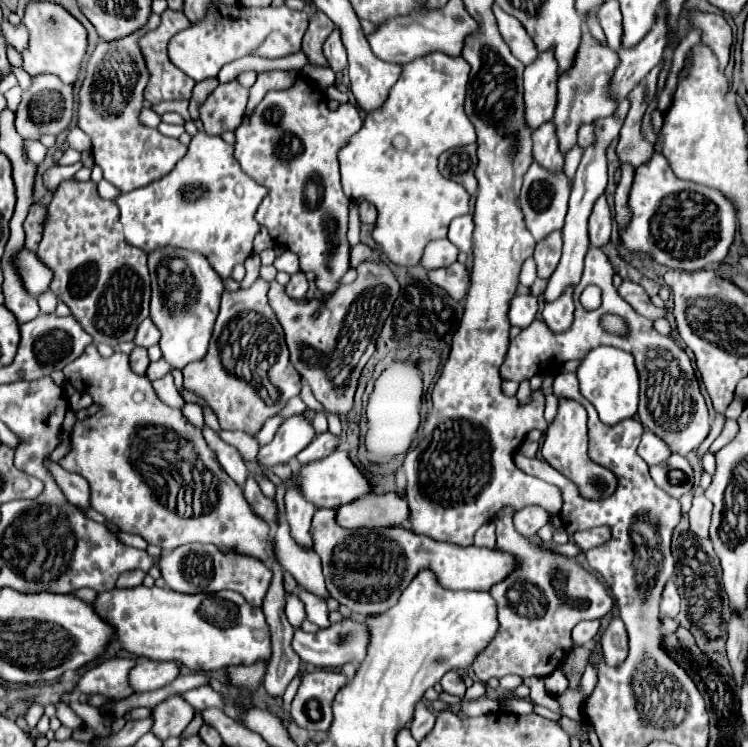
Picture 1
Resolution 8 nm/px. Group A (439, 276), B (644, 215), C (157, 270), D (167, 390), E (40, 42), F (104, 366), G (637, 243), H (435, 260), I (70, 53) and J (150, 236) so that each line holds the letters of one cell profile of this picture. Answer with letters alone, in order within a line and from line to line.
A
B G
C
D
E I
F
H
J

